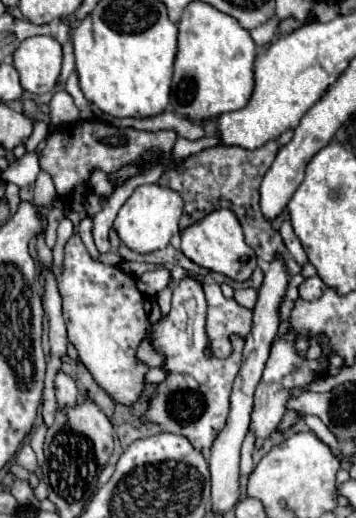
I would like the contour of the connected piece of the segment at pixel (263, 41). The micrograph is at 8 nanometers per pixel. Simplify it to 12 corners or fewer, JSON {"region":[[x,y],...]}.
{"region":[[271,18],[253,29],[250,35],[257,45],[270,43],[278,25]]}

